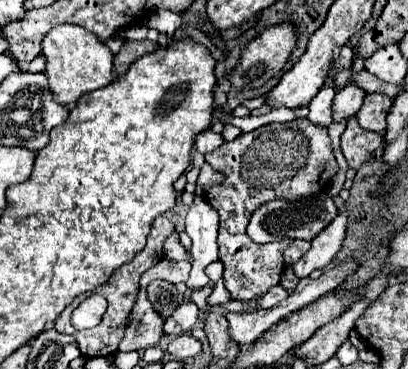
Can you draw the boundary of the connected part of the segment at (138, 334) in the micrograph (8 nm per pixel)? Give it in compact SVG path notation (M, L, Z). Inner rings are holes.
M140 289L138 303L134 305L134 311L130 313L130 323L126 329L124 339L120 341L118 351L146 351L148 347L154 347L160 341L164 319L154 311L146 297L146 289Z

